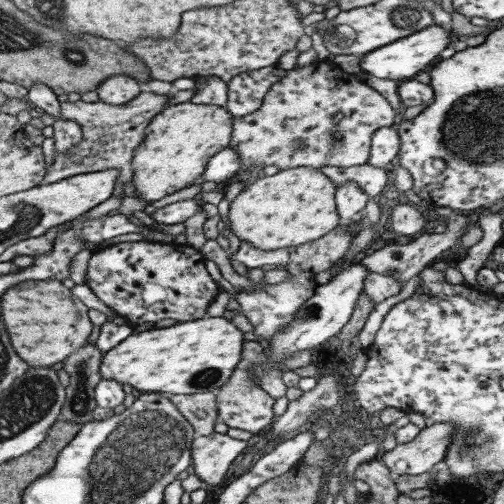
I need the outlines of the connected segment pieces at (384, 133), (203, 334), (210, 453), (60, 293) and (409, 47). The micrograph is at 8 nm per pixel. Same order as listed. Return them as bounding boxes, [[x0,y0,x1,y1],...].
[[367,125,400,169],[99,317,246,396],[189,431,246,485],[1,278,94,367],[360,24,453,82]]

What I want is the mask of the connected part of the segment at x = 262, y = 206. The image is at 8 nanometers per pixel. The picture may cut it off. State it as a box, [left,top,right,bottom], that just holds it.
[227,167,339,250]

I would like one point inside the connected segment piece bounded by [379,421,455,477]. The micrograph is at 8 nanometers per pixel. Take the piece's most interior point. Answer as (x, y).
(429, 446)

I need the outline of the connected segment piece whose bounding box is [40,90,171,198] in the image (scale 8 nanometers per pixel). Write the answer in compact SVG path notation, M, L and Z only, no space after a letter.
M141 90L135 98L121 105L109 105L100 101L85 103L81 99L69 103L64 98L60 99L62 118L78 124L81 129L81 140L65 154L57 154L54 149L53 162L43 171L40 184L51 184L79 173L117 168L119 176L116 178L113 193L110 196L121 195L123 198L123 184L131 182L131 175L133 175L130 160L134 148L143 139L149 120L166 108L169 98L171 98L171 92L157 95L157 93Z

